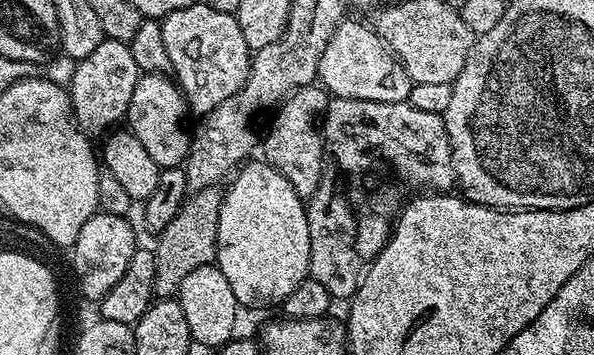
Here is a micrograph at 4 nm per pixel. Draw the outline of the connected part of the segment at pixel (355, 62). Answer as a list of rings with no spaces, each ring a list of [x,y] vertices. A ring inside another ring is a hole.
[[[347,18],[332,34],[324,54],[318,60],[318,80],[331,97],[356,98],[368,102],[409,101],[410,79],[408,74],[378,37],[377,31],[365,28],[358,20]]]

